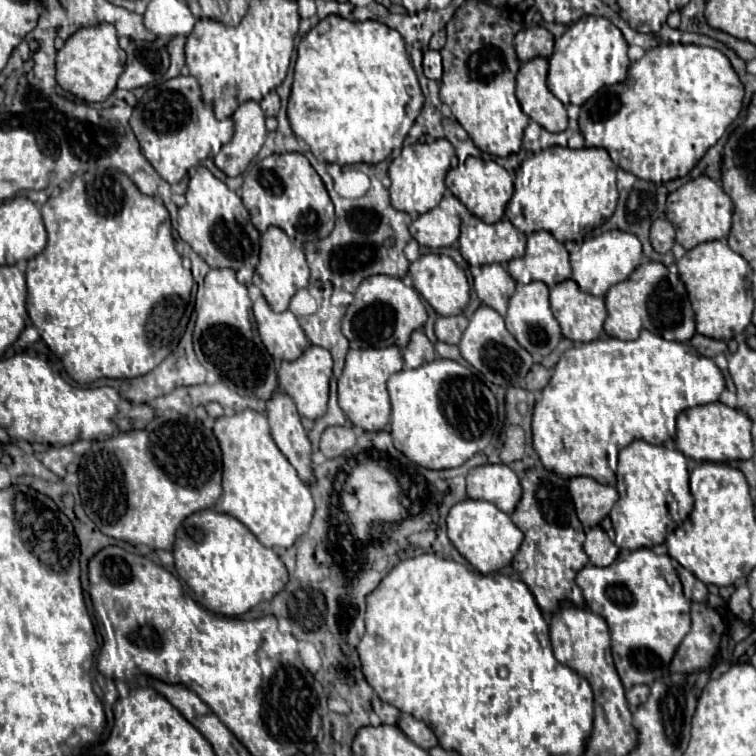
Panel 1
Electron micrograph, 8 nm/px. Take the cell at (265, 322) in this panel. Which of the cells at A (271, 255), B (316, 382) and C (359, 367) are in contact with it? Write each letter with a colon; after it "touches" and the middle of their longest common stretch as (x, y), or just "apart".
A: touches (270, 305)
B: touches (294, 359)
C: apart

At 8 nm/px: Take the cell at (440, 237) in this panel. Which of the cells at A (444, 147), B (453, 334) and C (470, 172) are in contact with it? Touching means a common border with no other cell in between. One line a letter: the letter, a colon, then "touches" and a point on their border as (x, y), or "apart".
A: touches (432, 207)
B: apart
C: touches (453, 194)

